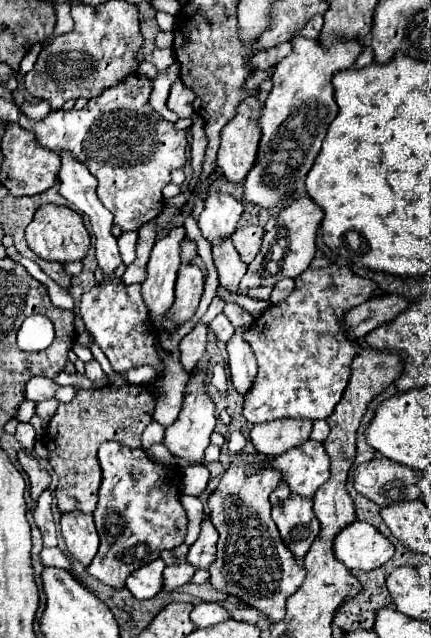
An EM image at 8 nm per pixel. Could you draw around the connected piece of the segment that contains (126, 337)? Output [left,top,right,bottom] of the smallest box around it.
[79,280,163,374]

